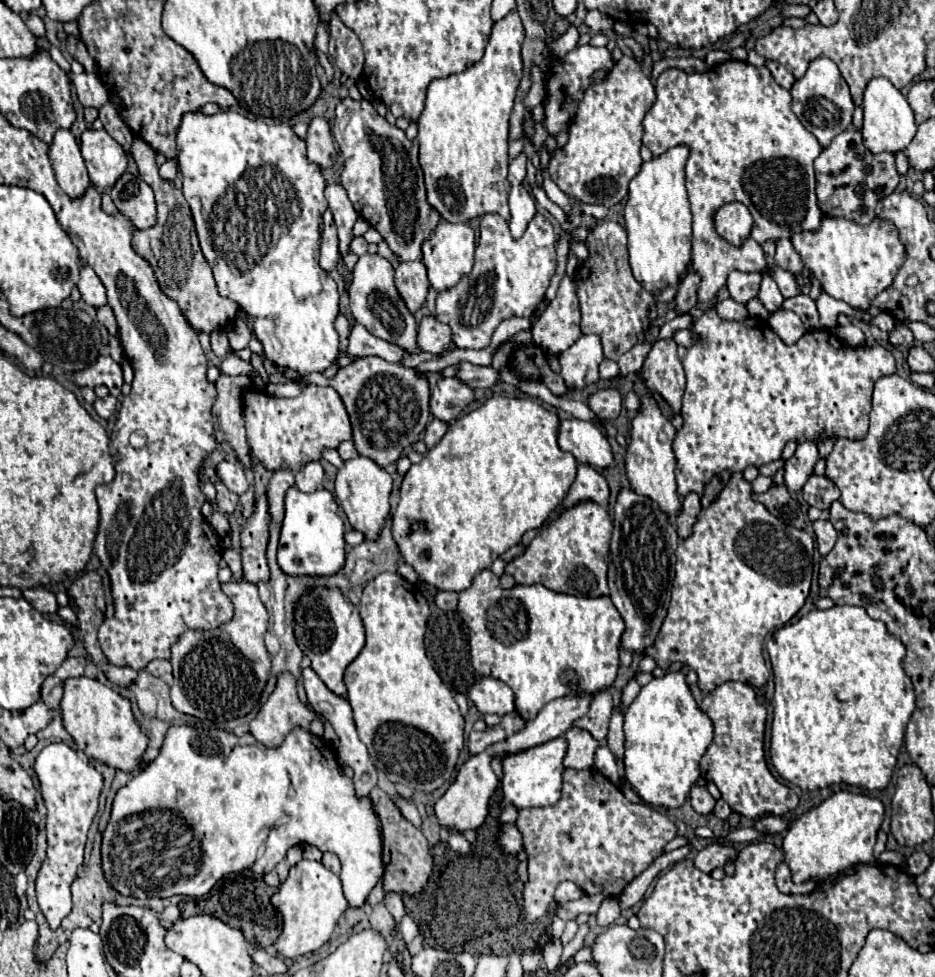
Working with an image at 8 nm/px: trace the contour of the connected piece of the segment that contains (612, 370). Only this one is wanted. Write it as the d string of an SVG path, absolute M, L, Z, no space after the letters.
M602 360L602 364L599 366L599 376L602 380L612 380L612 378L616 378L620 374L620 368L618 368L618 364L614 362L614 360Z

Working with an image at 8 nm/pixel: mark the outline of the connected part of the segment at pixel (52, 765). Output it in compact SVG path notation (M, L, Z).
M64 742L48 744L38 754L34 770L38 774L42 798L48 808L48 822L46 822L48 858L42 864L38 878L36 878L36 896L38 896L38 906L40 906L42 914L46 916L50 928L56 930L60 926L62 918L72 908L70 884L78 874L78 866L82 866L88 828L98 812L102 774L94 766L84 762L76 754L76 750L66 746Z

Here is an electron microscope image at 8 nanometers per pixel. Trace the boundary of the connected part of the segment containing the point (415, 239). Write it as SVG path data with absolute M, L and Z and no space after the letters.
M352 98L338 104L332 132L344 156L342 186L356 212L382 234L396 258L402 262L420 260L420 246L440 222L440 214L426 200L424 174L418 164L418 142L408 140L398 126L388 124L366 100L356 102Z

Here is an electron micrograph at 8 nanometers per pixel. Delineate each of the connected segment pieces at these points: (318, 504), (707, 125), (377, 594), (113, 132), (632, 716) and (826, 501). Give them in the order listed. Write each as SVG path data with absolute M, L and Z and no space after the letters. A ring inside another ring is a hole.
M292 486L286 492L286 516L278 546L278 566L282 572L290 576L332 576L344 568L344 560L344 520L338 516L334 494L324 488L306 494Z
M728 60L728 62L722 62L702 74L694 72L694 74L686 74L684 70L676 70L676 68L668 68L664 70L658 80L656 80L656 102L654 106L650 108L650 112L646 114L644 118L644 136L642 136L642 144L646 148L650 148L652 156L660 156L664 154L666 150L674 148L674 146L688 146L690 150L690 156L688 156L688 162L686 162L686 190L688 190L688 200L690 200L690 206L692 206L692 216L694 216L694 236L692 236L692 262L690 262L690 272L694 272L700 282L698 282L698 306L702 310L708 310L712 308L712 300L716 298L718 290L726 284L726 276L730 270L742 270L742 272L762 272L768 264L766 264L766 256L762 246L766 240L780 240L780 238L790 238L792 234L796 232L816 232L822 224L822 212L818 208L818 198L816 198L816 178L814 178L814 168L812 168L812 162L820 156L822 148L820 148L820 142L800 124L800 120L792 114L790 110L790 92L784 90L782 86L778 86L772 78L772 74L768 72L766 66L762 68L756 68L756 66L750 66L746 62L738 62L738 60ZM726 202L744 202L750 210L752 210L752 216L754 216L754 228L752 228L752 234L750 238L756 240L756 242L744 242L744 246L736 248L732 244L726 244L724 238L720 238L720 234L716 232L714 224L712 224L712 218L710 218L710 212L716 212L718 208L722 208Z
M382 572L366 584L358 610L366 628L366 646L344 674L358 736L368 746L376 768L382 770L390 782L402 784L414 792L430 794L456 776L456 762L464 748L464 716L460 714L450 688L440 680L426 656L424 632L430 614L428 602L418 586L410 584L400 574Z
M106 102L106 104L100 108L100 122L102 122L106 132L108 132L118 144L122 144L122 146L126 148L126 152L128 152L128 148L130 148L134 136L119 116L116 107L110 104L110 102Z
M684 672L664 674L660 678L654 678L646 686L642 686L636 700L630 704L626 716L624 716L624 776L626 780L638 790L640 798L654 806L664 808L678 808L684 804L690 788L700 778L698 762L702 754L708 750L708 744L712 744L712 720L700 710L696 704Z
M810 476L806 486L802 488L802 496L810 506L816 506L818 510L828 510L832 502L840 498L840 490L834 482L830 482L826 476Z

